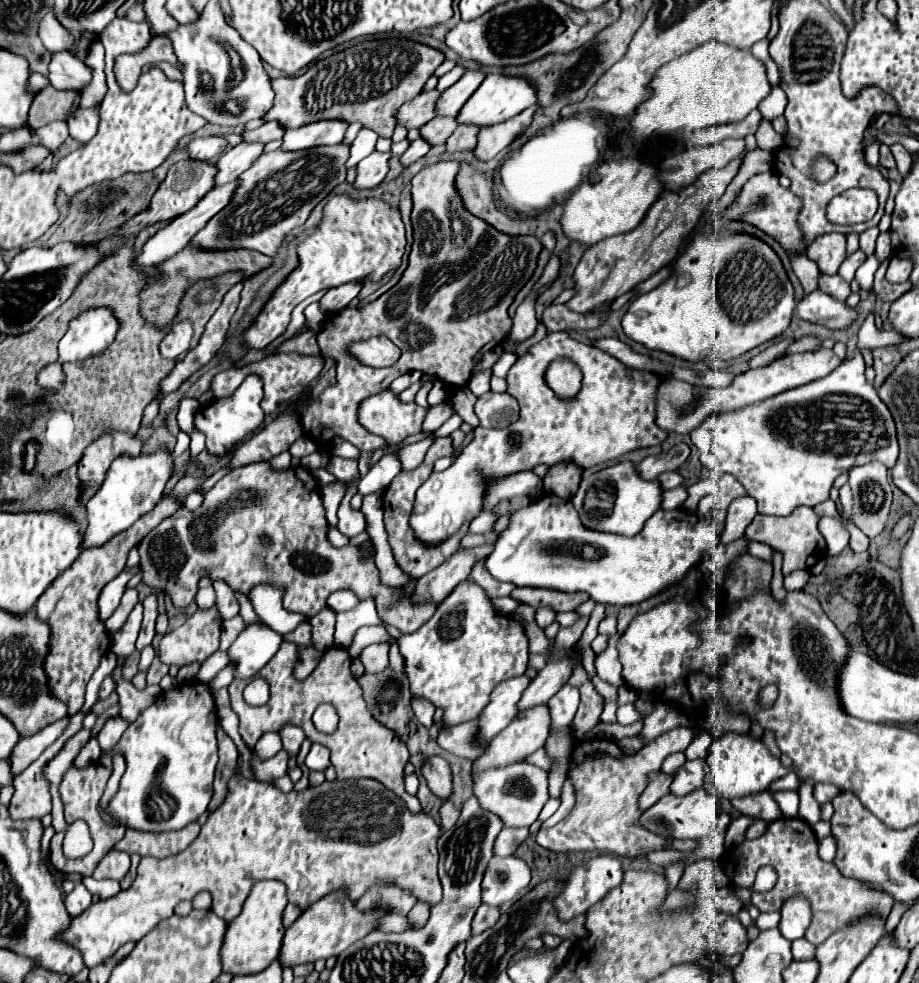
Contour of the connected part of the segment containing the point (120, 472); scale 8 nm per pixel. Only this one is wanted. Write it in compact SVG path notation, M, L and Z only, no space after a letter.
M167 451L137 457L121 455L121 459L115 459L113 467L109 469L109 475L105 477L105 483L101 485L97 495L93 495L93 499L89 499L87 503L87 527L83 531L83 547L89 549L105 545L113 535L125 531L141 515L151 511L155 503L163 497L163 489L171 473L173 461Z

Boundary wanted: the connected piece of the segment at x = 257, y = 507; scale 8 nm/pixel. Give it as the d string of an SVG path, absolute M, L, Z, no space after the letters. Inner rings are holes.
M249 463L249 465L233 469L229 475L219 479L211 491L207 491L205 501L197 511L189 511L181 507L177 513L163 519L139 543L139 555L141 555L143 581L151 587L161 587L163 591L167 591L177 607L187 607L197 593L197 585L201 577L209 575L213 581L221 579L233 591L241 591L245 595L257 583L279 585L285 589L285 599L283 599L285 609L303 613L307 617L317 615L325 607L327 597L333 591L353 589L359 595L359 599L375 597L379 617L387 625L395 625L397 629L401 629L401 633L415 633L437 609L437 605L417 607L409 603L409 599L399 601L393 587L379 585L379 571L373 559L361 561L359 549L353 545L333 547L329 543L325 507L321 503L321 493L319 493L319 481L301 465L287 471L273 471L269 469L267 463ZM263 533L271 537L269 547L263 547L259 541Z

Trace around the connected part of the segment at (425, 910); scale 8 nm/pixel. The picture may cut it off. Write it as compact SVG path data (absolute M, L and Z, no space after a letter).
M415 903L415 907L409 911L409 925L413 929L421 929L425 927L425 923L429 921L429 905L425 903Z

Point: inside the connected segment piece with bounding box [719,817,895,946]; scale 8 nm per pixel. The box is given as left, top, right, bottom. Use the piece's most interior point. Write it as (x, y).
(789, 845)

